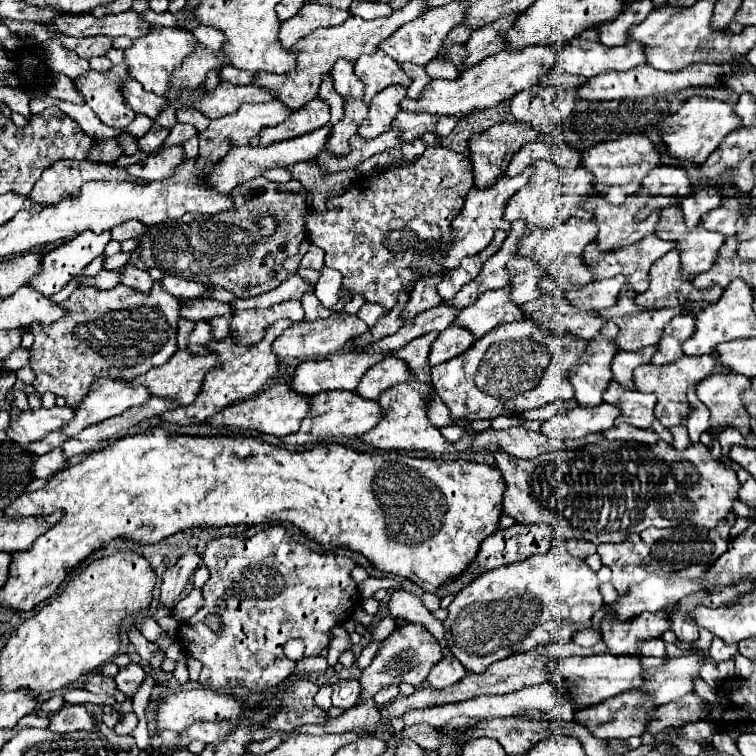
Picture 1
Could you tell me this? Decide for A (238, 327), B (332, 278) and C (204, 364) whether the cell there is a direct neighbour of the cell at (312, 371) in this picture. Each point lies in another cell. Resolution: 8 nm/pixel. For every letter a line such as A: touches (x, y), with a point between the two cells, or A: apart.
A: apart
B: apart
C: apart

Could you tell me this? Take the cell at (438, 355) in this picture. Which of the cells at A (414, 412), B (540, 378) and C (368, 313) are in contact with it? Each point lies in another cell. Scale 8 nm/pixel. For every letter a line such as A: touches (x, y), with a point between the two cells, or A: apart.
A: apart
B: touches (455, 356)
C: apart

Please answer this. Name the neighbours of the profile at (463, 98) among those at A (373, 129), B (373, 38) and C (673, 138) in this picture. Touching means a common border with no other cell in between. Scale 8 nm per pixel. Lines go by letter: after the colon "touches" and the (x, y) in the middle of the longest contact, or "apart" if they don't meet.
A: touches (399, 102)
B: apart
C: apart

